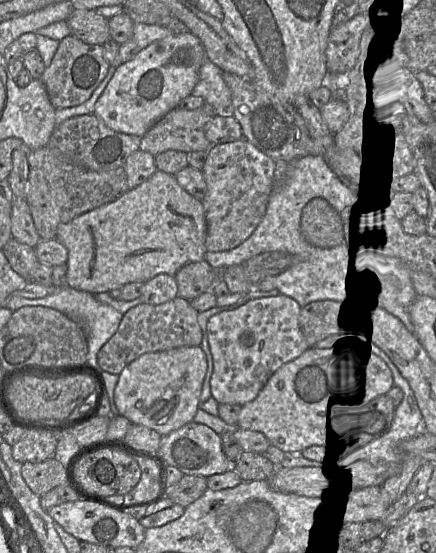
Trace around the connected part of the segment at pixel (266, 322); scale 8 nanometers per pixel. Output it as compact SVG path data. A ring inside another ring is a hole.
M288 296L254 299L244 306L212 316L207 323L207 336L213 357L213 374L210 380L211 396L219 404L240 406L254 400L270 377L284 364L287 364L310 349L301 328L302 307Z

